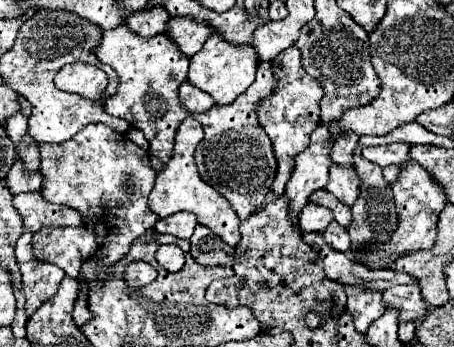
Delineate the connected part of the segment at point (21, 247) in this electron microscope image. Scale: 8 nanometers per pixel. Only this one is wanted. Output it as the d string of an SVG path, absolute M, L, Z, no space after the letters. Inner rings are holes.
M24 235L16 243L16 261L22 271L22 289L26 293L26 313L32 315L46 299L50 299L58 283L63 279L63 270L56 265L38 261L32 253L30 235Z

